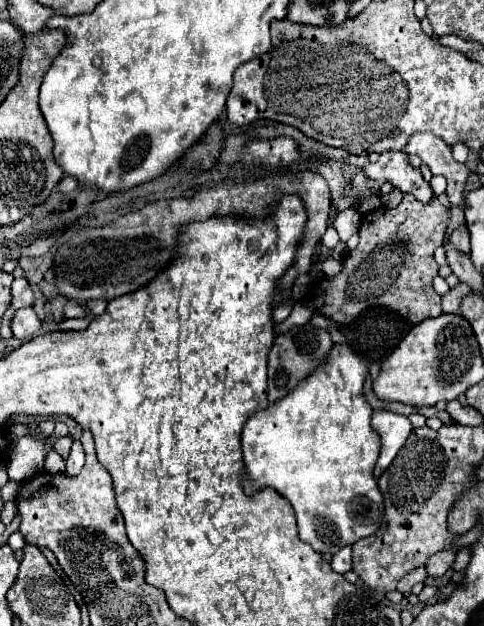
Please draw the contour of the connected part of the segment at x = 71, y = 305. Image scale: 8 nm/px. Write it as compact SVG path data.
M68 302L64 306L64 316L66 318L84 318L84 314L86 314L86 308L78 302Z

